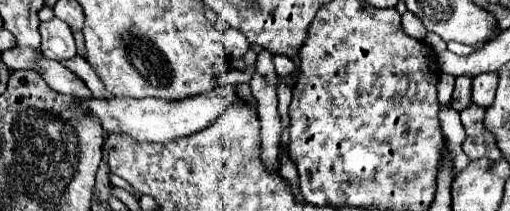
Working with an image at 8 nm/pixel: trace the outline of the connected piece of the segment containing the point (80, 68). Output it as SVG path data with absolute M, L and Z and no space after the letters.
M75 55L73 59L61 61L61 63L63 63L69 71L73 71L79 79L85 81L85 85L91 89L93 97L99 97L99 99L109 99L109 97L111 97L111 95L105 91L105 87L103 87L103 83L101 83L101 79L97 77L97 73L87 65L87 61L85 61L83 57Z

